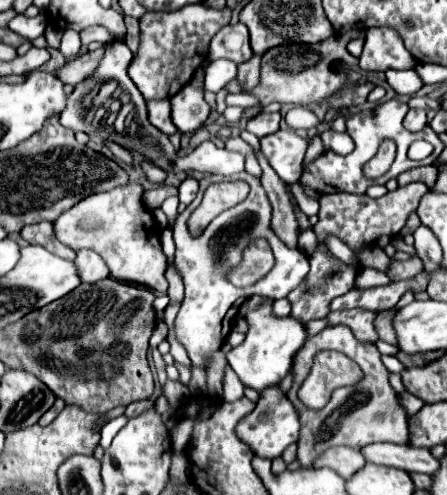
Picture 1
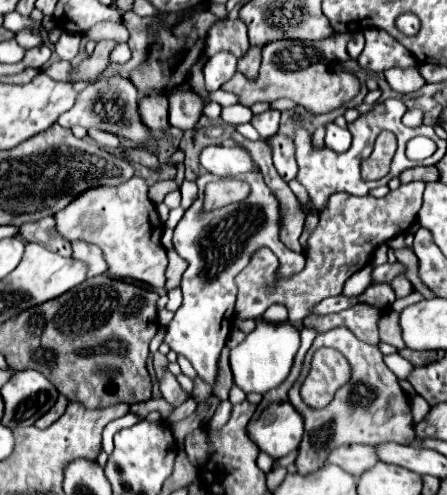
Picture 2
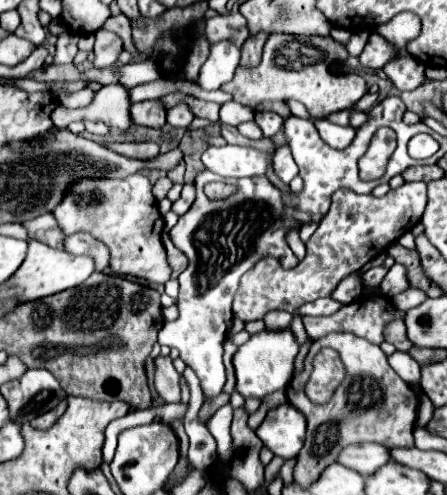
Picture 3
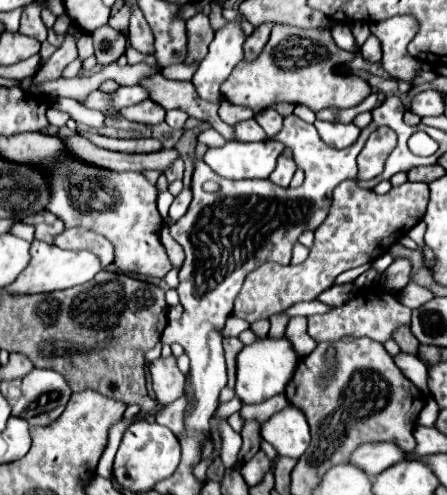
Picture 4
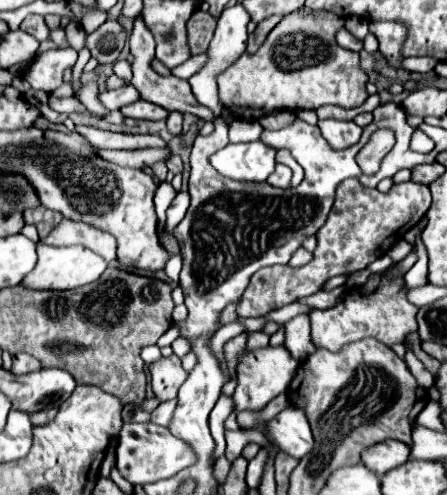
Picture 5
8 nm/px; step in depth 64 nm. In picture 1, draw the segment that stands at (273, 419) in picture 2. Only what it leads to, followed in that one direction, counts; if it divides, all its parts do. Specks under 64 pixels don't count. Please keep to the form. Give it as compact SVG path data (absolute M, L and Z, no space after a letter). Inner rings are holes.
M272 386L272 388L266 388L264 392L260 392L260 400L258 400L254 412L248 414L240 422L240 428L236 430L236 434L246 444L250 444L250 448L254 450L256 456L264 456L264 458L270 458L270 460L282 456L282 452L290 444L298 442L298 432L300 432L298 412L292 408L292 402L280 392L278 386Z

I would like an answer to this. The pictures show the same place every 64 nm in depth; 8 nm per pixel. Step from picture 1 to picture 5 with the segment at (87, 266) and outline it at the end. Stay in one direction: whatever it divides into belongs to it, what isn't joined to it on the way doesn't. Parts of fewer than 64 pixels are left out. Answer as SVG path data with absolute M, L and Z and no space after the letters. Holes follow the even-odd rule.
M64 218L58 226L52 228L52 232L40 240L48 246L70 246L70 244L82 244L96 254L104 256L104 260L116 258L116 238L112 238L108 232L102 232L86 222L68 220Z

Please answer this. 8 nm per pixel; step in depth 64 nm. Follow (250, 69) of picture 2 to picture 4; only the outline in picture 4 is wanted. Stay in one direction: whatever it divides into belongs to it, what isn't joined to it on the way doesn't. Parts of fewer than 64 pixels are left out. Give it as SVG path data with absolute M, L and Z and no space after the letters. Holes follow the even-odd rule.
M274 22L260 24L260 26L248 36L248 40L244 42L244 58L246 58L246 60L254 60L254 58L262 52L264 44L268 42L268 36L270 36L272 26L274 26Z

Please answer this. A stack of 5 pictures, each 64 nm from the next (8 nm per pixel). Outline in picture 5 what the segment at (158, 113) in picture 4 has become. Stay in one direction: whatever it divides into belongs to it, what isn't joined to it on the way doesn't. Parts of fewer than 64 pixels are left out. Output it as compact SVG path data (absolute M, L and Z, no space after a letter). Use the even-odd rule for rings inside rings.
M136 100L134 104L124 106L120 112L124 116L140 118L140 120L166 120L166 116L168 116L168 110L164 110L152 102L146 102L146 100Z

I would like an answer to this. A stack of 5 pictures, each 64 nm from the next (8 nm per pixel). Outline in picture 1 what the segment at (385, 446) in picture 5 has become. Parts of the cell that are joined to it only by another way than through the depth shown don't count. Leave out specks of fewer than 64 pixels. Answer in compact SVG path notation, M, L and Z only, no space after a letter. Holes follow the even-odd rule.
M350 446L328 448L328 452L324 452L320 460L316 460L316 468L322 466L336 468L336 472L340 472L340 476L344 478L352 478L360 468L364 468L364 464L368 464L368 460L360 452L360 448L350 448Z

